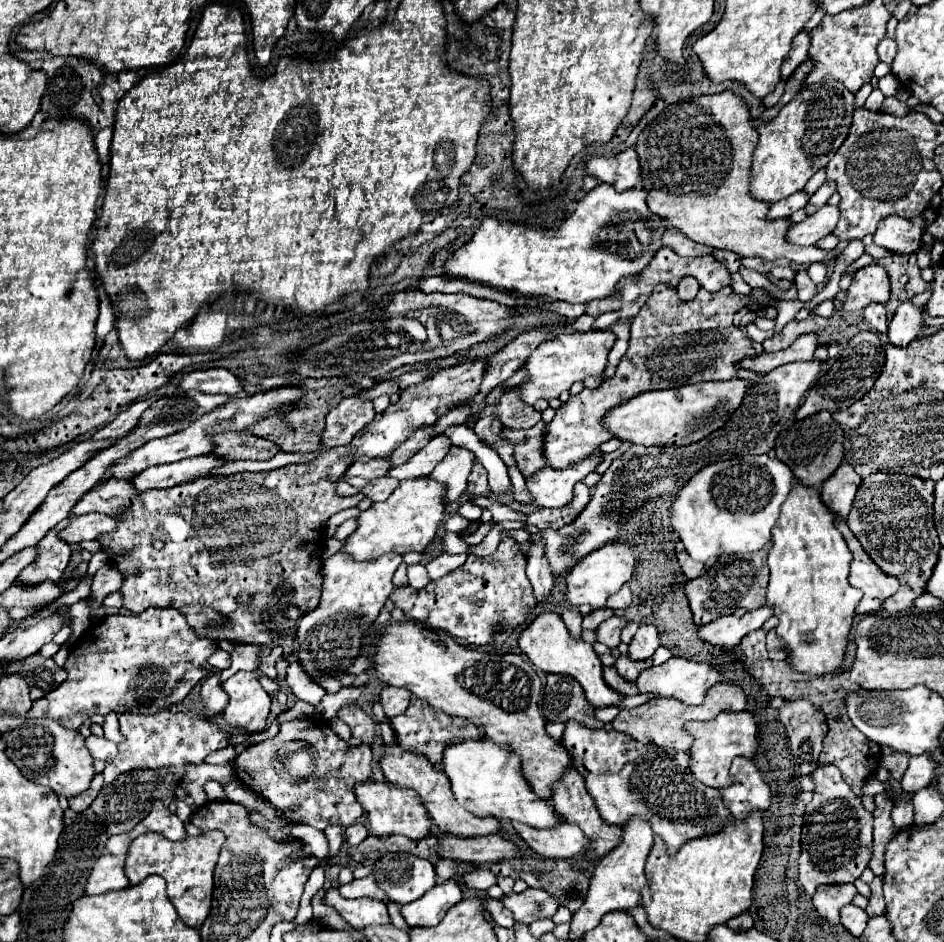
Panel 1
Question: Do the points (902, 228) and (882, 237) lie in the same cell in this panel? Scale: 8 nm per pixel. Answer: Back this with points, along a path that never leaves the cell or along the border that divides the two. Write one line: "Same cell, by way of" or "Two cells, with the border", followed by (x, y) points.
Same cell, by way of (893, 235)

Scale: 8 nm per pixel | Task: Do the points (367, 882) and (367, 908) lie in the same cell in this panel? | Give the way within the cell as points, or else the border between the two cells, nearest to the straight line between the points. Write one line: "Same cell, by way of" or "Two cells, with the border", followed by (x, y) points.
Two cells, with the border (339, 888), (341, 896), (351, 900), (362, 897), (385, 900)

